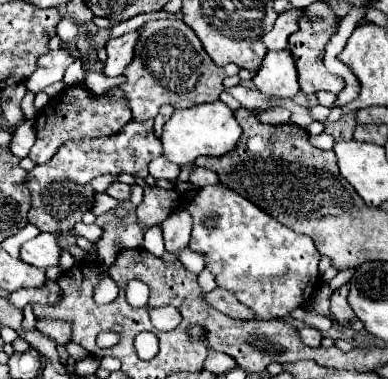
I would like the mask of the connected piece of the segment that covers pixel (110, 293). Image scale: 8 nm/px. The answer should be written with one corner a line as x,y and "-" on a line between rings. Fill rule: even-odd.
101,275
101,283
95,287
95,303
111,303
115,297
117,297
117,285
113,283
113,279
105,279
107,275

